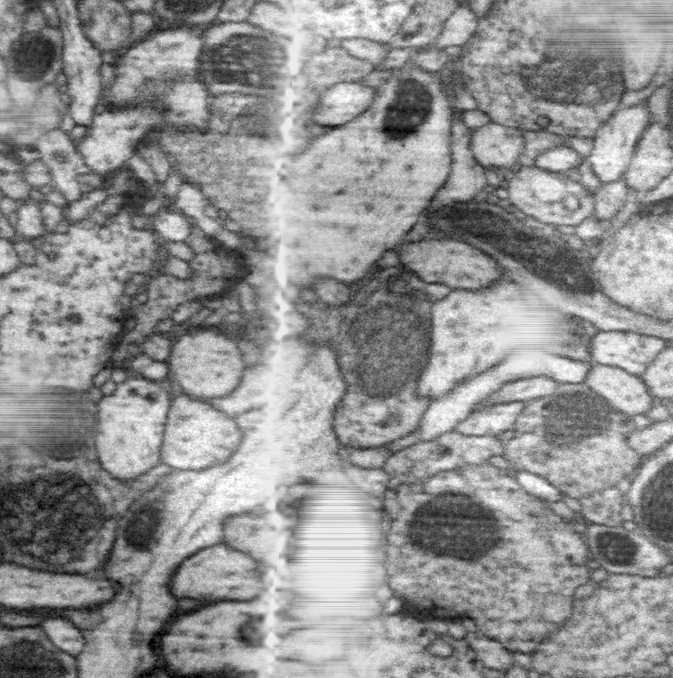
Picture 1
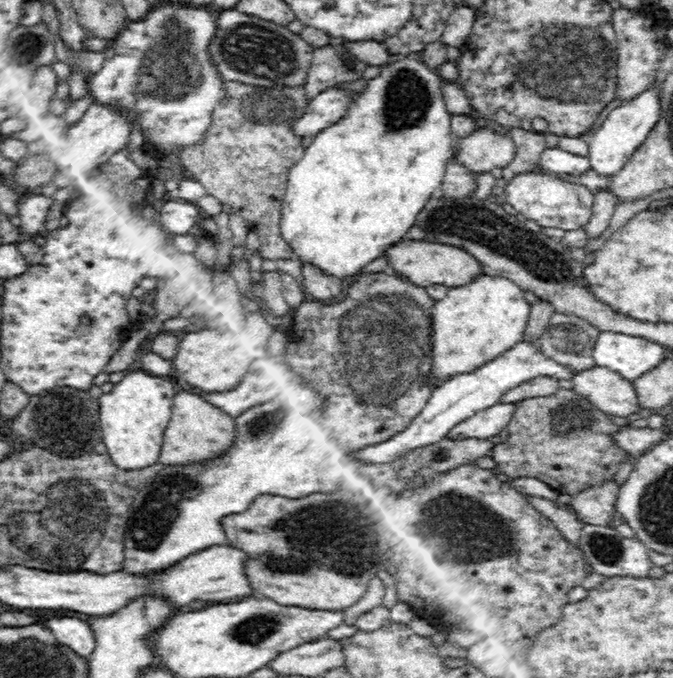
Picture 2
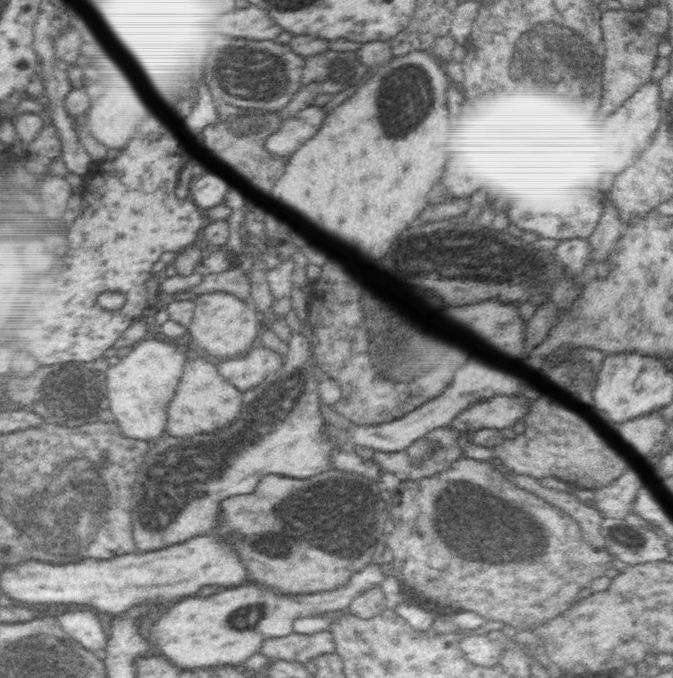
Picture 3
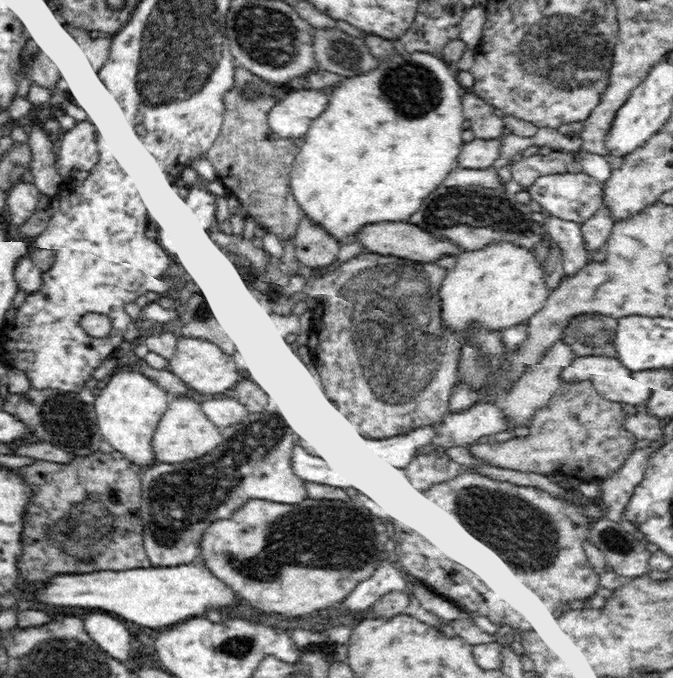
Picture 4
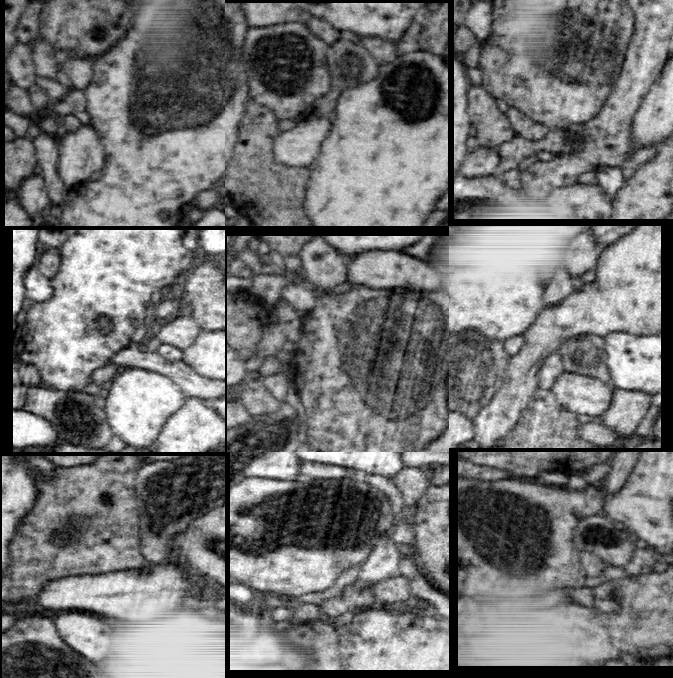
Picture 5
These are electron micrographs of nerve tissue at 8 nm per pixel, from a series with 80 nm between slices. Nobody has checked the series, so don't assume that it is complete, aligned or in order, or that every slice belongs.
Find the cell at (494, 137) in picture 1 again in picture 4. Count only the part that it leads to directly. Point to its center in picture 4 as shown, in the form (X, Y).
(479, 155)

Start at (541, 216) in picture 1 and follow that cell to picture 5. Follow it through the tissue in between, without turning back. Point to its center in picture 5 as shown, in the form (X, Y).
(582, 208)

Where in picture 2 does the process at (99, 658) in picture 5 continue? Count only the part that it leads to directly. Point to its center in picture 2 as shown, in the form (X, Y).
(73, 632)

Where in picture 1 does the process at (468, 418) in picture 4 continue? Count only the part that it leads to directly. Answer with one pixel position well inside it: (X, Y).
(496, 420)

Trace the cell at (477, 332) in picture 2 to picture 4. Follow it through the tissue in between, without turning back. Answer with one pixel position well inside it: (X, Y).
(500, 286)

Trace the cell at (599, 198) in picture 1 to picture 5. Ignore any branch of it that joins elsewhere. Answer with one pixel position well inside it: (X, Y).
(581, 255)

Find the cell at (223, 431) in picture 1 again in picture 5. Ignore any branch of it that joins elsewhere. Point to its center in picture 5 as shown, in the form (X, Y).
(196, 428)

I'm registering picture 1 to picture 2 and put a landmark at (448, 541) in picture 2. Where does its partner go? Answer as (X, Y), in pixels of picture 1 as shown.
(454, 538)

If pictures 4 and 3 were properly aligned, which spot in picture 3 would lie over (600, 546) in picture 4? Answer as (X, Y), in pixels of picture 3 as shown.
(604, 540)

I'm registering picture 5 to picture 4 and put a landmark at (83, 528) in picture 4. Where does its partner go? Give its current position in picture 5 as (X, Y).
(67, 529)

